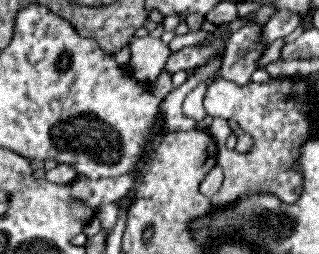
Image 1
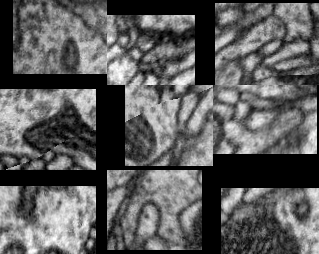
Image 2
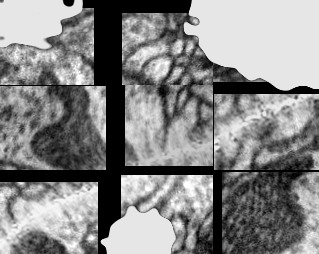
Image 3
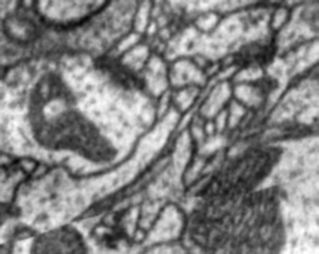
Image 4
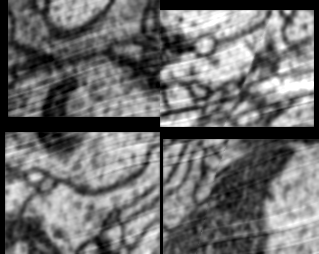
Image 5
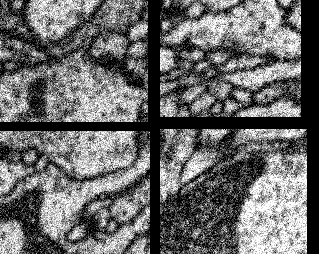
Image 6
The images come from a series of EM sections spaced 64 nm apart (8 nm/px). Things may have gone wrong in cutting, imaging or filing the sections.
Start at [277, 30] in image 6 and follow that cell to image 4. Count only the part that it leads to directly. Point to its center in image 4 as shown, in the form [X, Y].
[237, 31]

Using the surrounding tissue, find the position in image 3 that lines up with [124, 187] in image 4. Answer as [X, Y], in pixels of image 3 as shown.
[157, 192]

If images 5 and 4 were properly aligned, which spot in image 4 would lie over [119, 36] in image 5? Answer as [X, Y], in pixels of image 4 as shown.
[109, 41]

